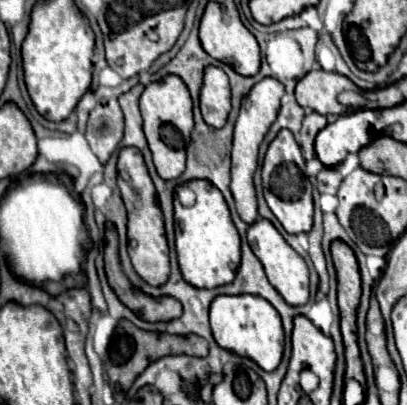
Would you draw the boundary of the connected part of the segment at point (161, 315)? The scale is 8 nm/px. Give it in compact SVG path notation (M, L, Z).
M108 234L108 242L104 248L104 262L106 262L106 276L108 276L112 290L116 292L120 302L126 304L140 318L148 322L168 322L182 314L182 304L174 300L172 296L152 298L152 296L146 296L144 292L138 292L130 284L118 260L118 236L116 234Z

